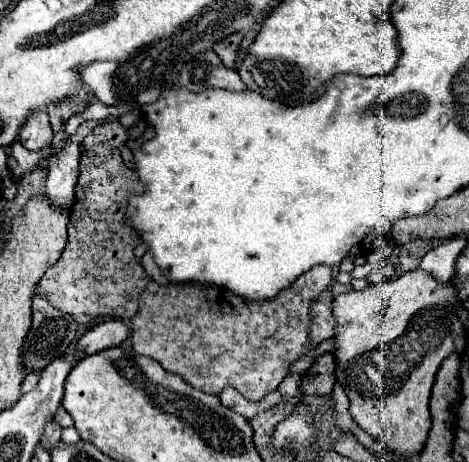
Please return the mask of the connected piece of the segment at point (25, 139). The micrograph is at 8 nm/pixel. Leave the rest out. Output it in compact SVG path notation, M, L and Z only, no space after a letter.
M35 111L33 115L27 117L23 123L23 129L19 131L19 141L25 145L29 151L39 151L45 145L51 143L51 123L45 111Z

